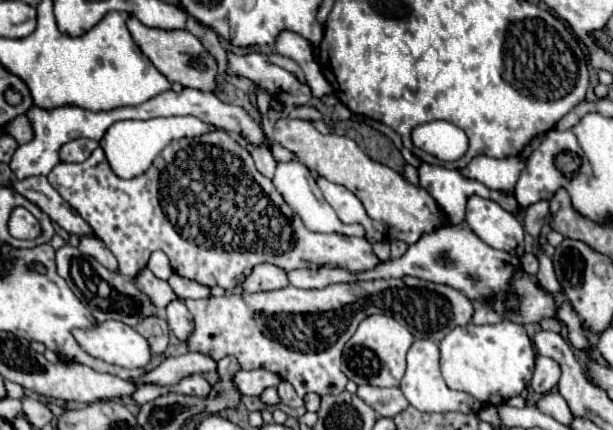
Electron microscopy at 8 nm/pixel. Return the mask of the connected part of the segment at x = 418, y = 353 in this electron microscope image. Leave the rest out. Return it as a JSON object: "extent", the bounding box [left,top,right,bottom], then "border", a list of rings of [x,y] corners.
{"extent":[401,340,481,414],"border":[[[415,340],[407,352],[407,370],[401,378],[401,392],[405,394],[407,402],[421,412],[463,412],[475,414],[481,408],[473,396],[465,392],[455,392],[447,388],[441,370],[439,370],[439,346],[433,340]]]}

